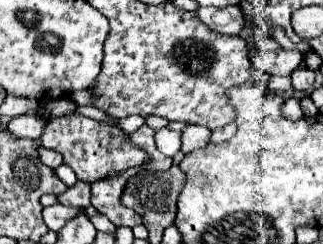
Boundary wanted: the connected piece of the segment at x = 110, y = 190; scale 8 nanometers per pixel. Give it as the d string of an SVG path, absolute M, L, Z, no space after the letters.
M144 167L128 169L128 171L120 173L118 177L98 181L98 183L92 185L92 205L100 213L104 213L116 227L127 226L133 228L136 225L142 225L142 217L138 217L138 213L134 213L132 209L124 207L122 201L120 201L122 191L126 187L126 179L130 179L132 175L136 175L142 169Z

